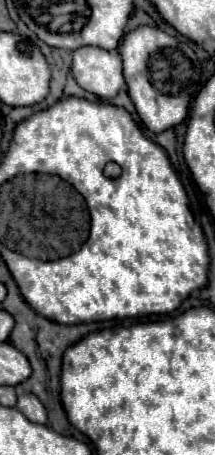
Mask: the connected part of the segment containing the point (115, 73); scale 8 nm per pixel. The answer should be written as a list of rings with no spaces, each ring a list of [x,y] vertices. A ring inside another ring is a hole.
[[[100,47],[76,49],[72,53],[72,75],[84,91],[100,99],[112,99],[124,87],[118,51],[102,51]]]

